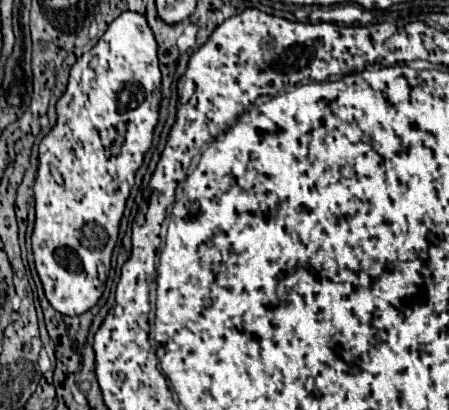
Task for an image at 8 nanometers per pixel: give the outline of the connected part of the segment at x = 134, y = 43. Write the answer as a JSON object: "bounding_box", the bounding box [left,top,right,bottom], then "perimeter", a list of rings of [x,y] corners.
{"bounding_box":[31,12,161,316],"perimeter":[[[121,12],[107,26],[99,42],[73,64],[67,90],[57,102],[57,124],[39,144],[39,170],[35,178],[37,222],[31,236],[33,258],[49,304],[65,316],[87,312],[103,296],[125,202],[133,188],[135,172],[151,148],[159,104],[161,70],[155,36],[143,14]]]}

